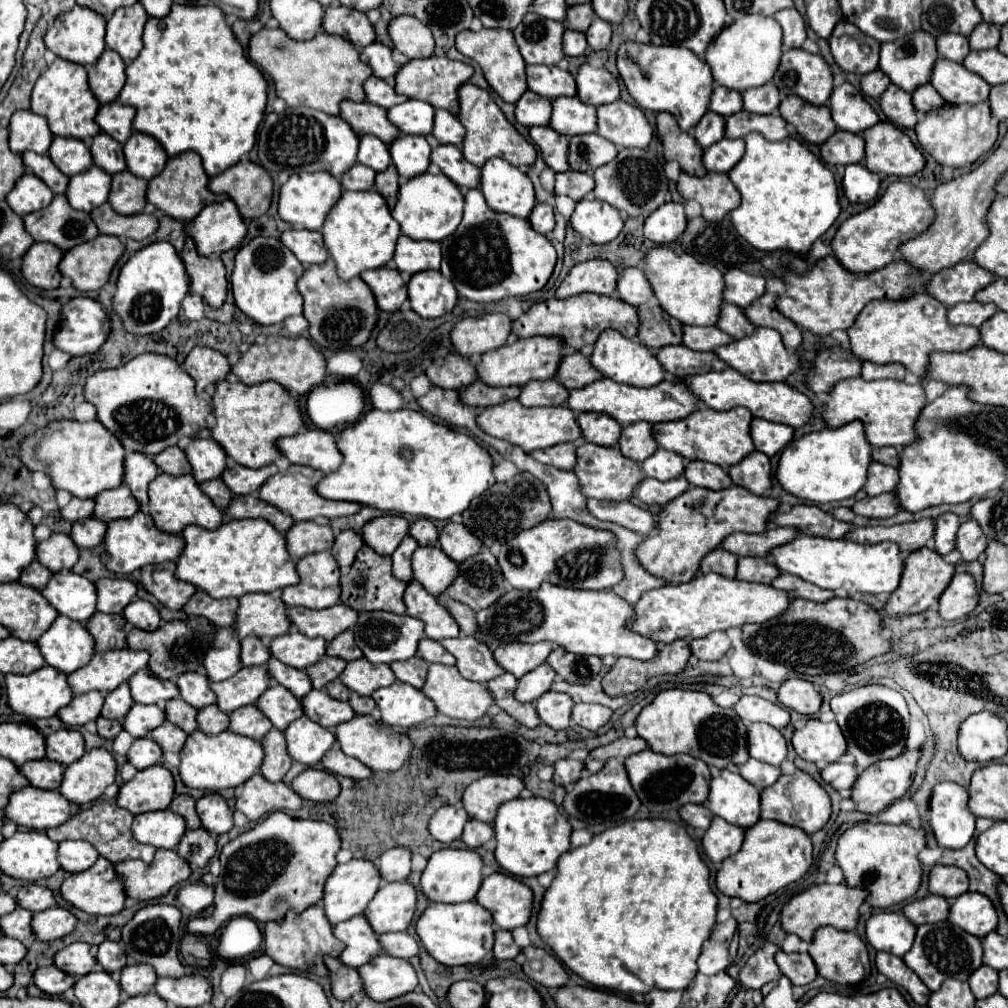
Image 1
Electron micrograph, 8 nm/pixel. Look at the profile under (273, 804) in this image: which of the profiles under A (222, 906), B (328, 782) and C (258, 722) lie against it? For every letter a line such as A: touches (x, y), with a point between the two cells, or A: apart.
A: touches (280, 810)
B: touches (297, 793)
C: apart

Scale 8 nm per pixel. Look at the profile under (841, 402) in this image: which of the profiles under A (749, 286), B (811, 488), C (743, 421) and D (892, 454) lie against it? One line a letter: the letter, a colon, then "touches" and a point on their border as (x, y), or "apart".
A: apart
B: touches (850, 422)
C: apart
D: touches (886, 446)

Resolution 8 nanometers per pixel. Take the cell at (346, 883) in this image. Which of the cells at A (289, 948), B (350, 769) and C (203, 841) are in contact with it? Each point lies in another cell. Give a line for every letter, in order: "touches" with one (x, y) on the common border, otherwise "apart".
A: touches (325, 915)
B: apart
C: apart

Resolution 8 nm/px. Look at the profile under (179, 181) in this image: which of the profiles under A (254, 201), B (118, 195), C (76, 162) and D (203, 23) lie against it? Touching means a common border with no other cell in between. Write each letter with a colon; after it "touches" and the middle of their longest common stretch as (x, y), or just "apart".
A: touches (214, 192)
B: touches (146, 191)
C: apart
D: touches (198, 155)

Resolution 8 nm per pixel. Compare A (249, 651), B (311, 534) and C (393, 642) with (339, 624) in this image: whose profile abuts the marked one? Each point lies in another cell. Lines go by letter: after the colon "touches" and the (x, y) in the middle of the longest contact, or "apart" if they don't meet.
A: apart
B: apart
C: touches (357, 620)

